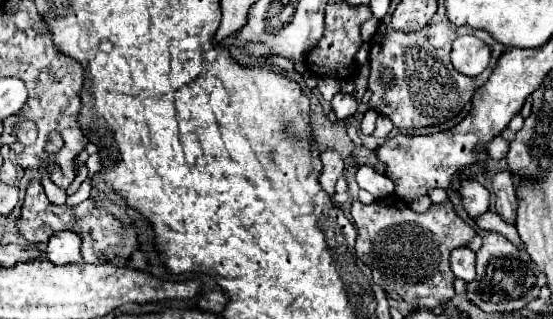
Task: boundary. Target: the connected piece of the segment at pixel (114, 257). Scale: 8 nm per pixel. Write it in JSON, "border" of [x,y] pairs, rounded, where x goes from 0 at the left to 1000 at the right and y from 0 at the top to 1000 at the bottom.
{"border":[[[56,571],[49,589],[49,614],[38,652],[38,683],[31,690],[34,727],[45,740],[45,752],[71,765],[71,759],[89,759],[89,746],[99,727],[110,721],[136,721],[146,752],[150,752],[150,815],[168,828],[183,815],[197,815],[204,834],[230,834],[230,809],[248,784],[248,734],[244,708],[222,708],[215,690],[197,677],[190,658],[175,652],[172,633],[154,627],[150,639],[125,652],[125,646],[99,646],[85,627],[74,571]]]}

